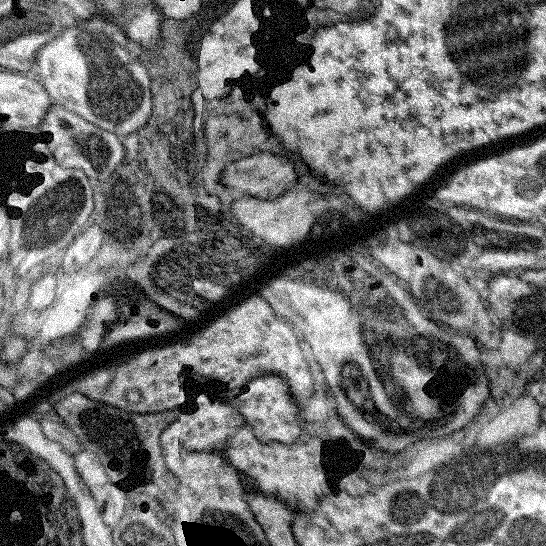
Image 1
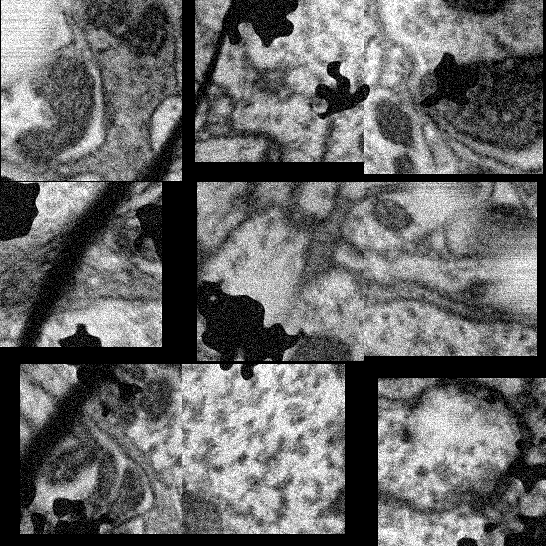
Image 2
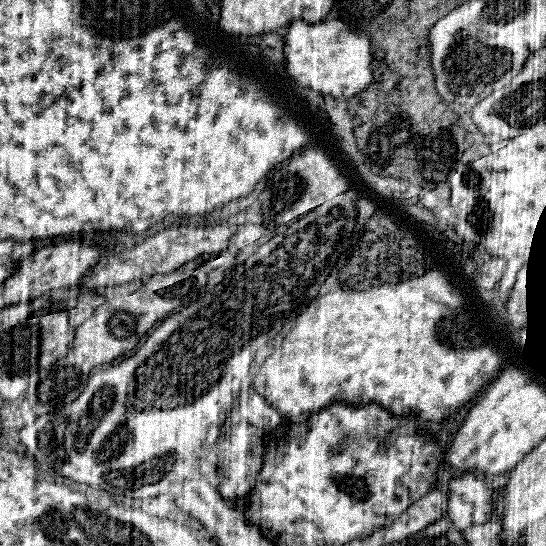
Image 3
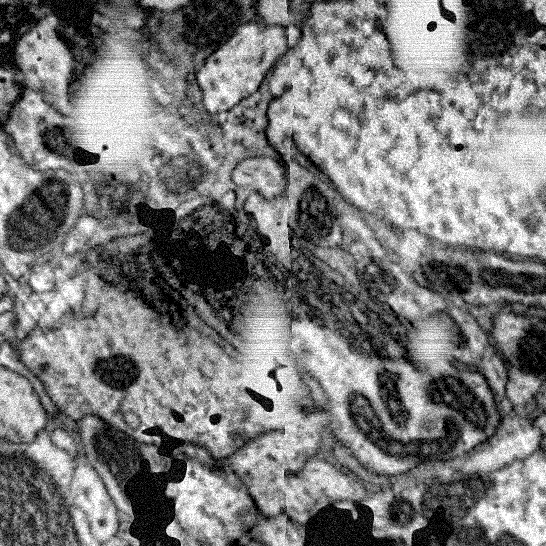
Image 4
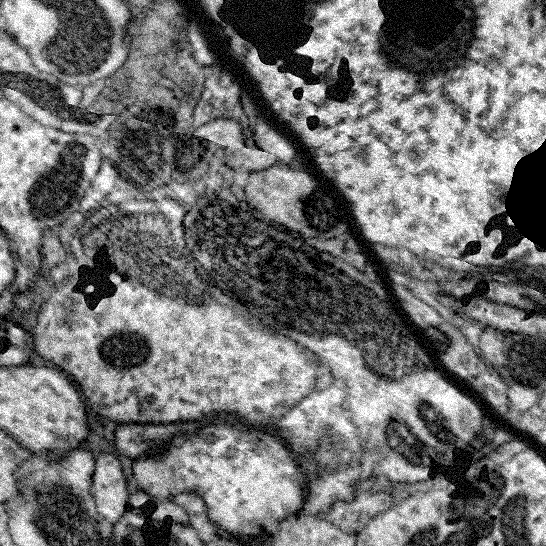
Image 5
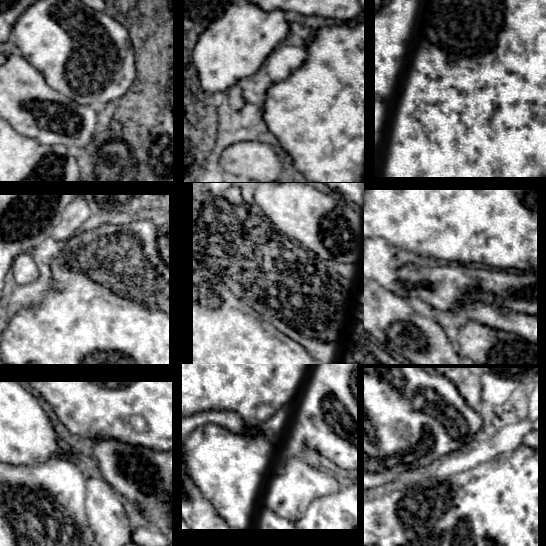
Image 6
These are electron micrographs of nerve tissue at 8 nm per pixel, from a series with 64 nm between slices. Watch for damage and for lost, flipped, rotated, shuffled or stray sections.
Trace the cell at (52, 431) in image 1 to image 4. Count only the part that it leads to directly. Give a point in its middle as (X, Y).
(62, 439)

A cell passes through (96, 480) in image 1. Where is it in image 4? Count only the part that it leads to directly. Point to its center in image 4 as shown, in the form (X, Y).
(89, 493)

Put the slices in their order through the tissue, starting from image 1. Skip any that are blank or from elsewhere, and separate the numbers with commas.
1, 4, 6, 5, 2, 3

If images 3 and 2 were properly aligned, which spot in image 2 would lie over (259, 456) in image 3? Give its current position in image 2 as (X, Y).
(511, 484)

